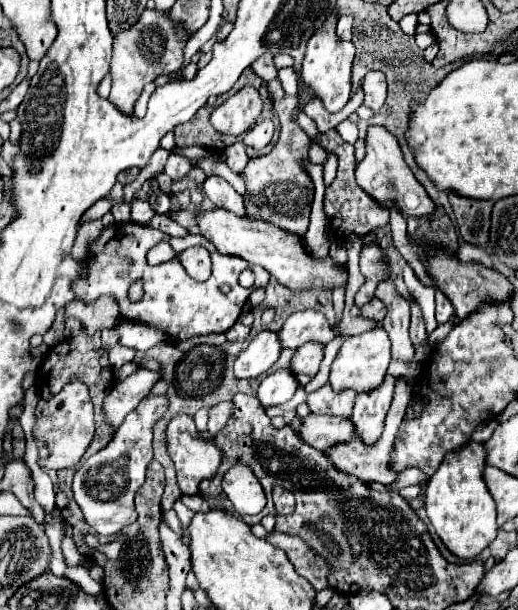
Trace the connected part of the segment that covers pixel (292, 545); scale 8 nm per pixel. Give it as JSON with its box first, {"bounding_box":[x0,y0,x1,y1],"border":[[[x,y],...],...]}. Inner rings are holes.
{"bounding_box":[266,532,328,592],"border":[[[270,532],[266,540],[272,546],[276,546],[288,554],[288,560],[294,564],[298,574],[304,576],[314,586],[316,592],[328,586],[328,580],[326,580],[328,562],[324,558],[320,558],[318,554],[314,554],[300,538],[286,536],[280,532]]]}

